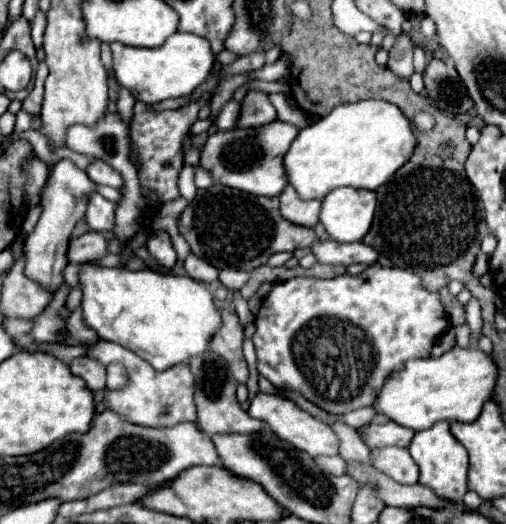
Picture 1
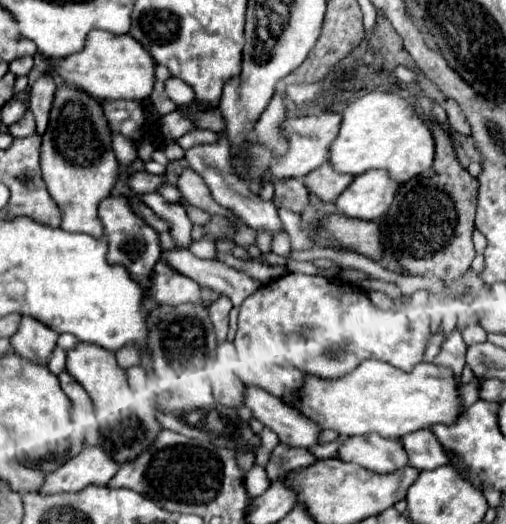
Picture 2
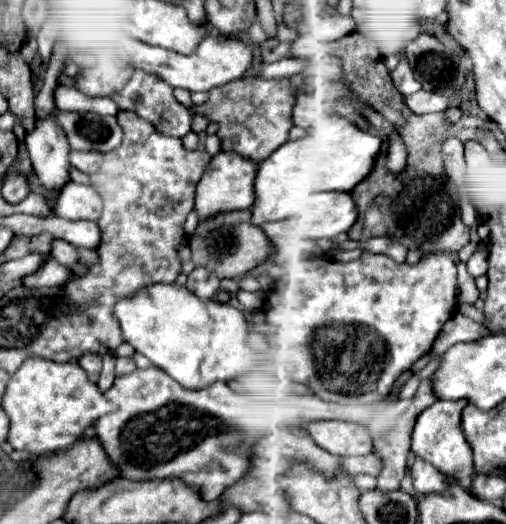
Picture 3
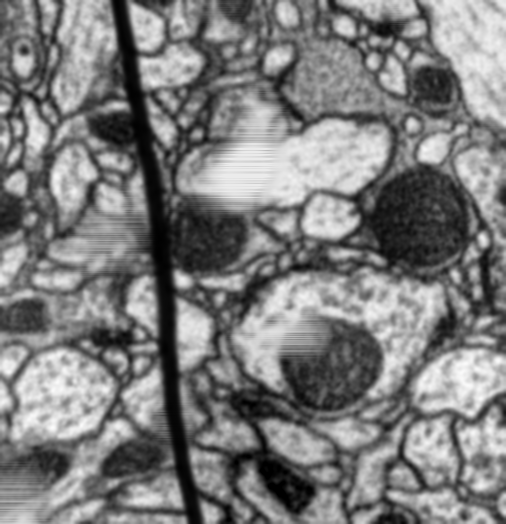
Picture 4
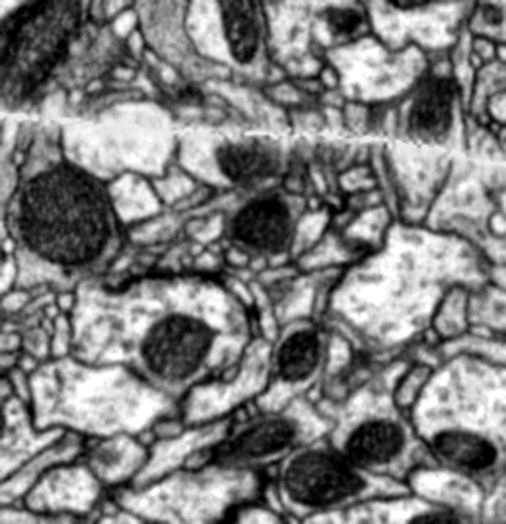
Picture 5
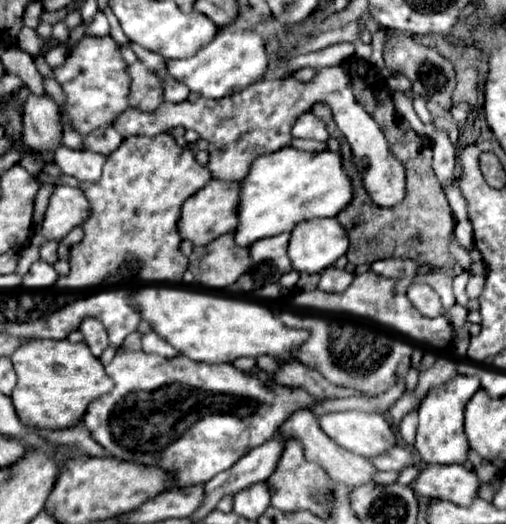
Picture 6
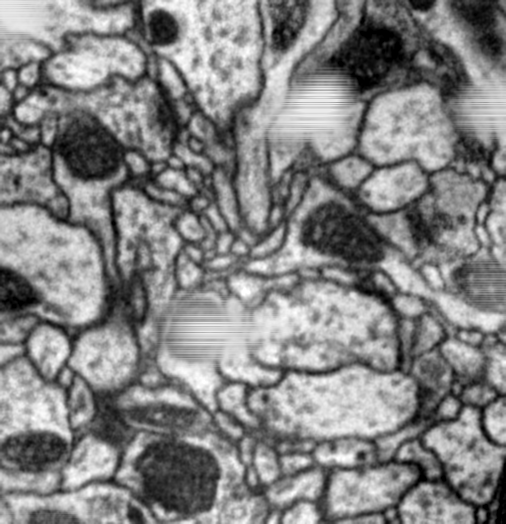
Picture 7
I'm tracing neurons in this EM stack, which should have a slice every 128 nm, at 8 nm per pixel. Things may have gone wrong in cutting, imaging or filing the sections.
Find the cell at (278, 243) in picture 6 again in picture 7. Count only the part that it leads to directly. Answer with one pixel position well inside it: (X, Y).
(349, 174)

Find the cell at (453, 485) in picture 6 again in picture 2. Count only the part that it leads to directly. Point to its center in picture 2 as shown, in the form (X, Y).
(379, 455)

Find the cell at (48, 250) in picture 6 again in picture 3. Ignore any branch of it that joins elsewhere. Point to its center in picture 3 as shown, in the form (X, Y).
(65, 253)

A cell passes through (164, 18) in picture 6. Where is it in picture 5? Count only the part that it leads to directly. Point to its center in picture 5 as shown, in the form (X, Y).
(423, 4)

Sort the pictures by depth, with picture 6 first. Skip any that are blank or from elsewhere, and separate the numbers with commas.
6, 3, 4, 1, 5, 2, 7

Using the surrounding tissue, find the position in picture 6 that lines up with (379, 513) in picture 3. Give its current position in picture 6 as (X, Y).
(380, 509)

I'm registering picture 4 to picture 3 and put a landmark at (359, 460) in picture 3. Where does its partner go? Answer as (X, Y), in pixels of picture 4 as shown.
(340, 470)

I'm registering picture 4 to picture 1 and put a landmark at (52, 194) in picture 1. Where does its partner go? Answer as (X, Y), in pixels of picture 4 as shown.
(67, 191)

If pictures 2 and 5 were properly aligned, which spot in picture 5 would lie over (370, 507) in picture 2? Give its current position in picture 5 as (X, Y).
(136, 509)

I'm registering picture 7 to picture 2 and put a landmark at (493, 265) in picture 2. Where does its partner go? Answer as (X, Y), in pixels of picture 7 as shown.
(502, 262)

